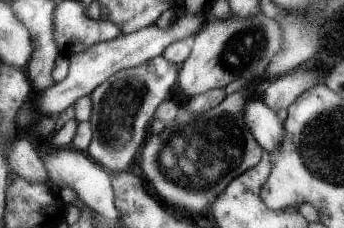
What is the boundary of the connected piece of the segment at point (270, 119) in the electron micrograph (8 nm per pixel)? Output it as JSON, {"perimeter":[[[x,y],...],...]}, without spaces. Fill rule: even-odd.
{"perimeter":[[[263,98],[251,100],[251,104],[247,104],[245,123],[255,136],[255,140],[269,154],[275,152],[287,138],[285,124],[279,119],[277,112],[264,102]]]}

